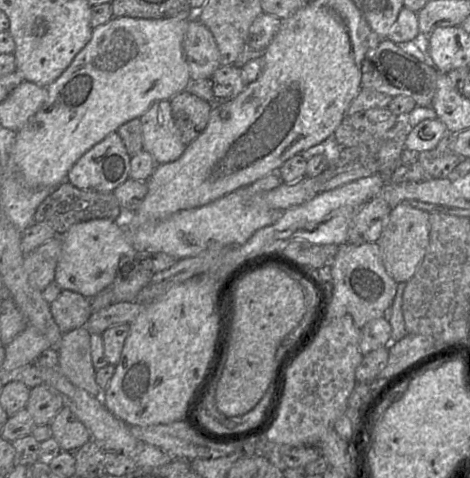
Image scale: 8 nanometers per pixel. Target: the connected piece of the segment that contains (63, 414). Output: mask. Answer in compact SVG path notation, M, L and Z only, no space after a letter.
M66 406L58 412L49 426L52 438L62 451L75 452L92 439L89 430Z

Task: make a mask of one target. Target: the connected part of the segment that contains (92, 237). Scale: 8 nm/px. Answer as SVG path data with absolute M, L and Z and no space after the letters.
M92 219L77 223L61 235L62 251L55 269L54 282L63 290L93 298L113 283L124 258L135 252L128 235L109 219Z

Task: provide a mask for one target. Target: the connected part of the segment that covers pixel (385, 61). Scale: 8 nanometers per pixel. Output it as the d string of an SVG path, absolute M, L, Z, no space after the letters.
M380 40L362 62L361 87L371 88L395 97L411 97L417 106L431 106L436 91L438 70L430 62L422 62L402 50L397 43Z

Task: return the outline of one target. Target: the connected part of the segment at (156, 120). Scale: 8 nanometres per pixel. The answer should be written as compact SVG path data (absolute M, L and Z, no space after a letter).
M169 100L151 105L140 117L142 149L160 165L177 160L187 148L180 137Z

